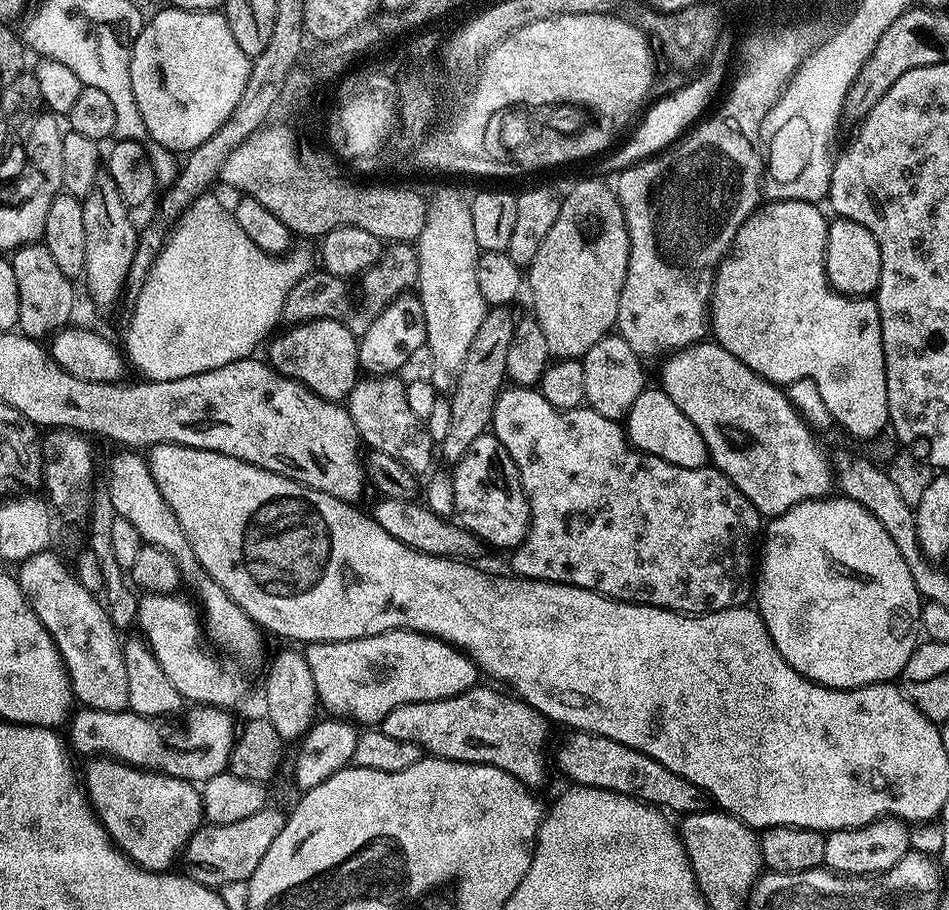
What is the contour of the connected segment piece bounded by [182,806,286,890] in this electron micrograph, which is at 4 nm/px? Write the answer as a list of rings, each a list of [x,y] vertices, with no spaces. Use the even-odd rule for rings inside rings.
[[[266,806],[258,810],[258,814],[250,814],[250,818],[241,818],[239,822],[229,824],[205,823],[188,839],[188,847],[182,853],[182,860],[188,863],[187,875],[203,884],[205,889],[218,890],[228,882],[242,882],[258,870],[258,862],[262,862],[262,854],[270,850],[270,842],[282,834],[286,816],[282,811]]]

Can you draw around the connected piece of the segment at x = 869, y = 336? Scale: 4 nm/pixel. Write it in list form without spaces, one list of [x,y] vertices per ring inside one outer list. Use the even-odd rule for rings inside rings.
[[[774,200],[764,202],[752,212],[746,222],[738,230],[735,241],[730,249],[730,254],[725,255],[718,271],[714,276],[714,283],[710,288],[710,332],[714,335],[715,343],[721,344],[734,358],[738,358],[750,370],[754,370],[763,378],[770,380],[777,386],[789,386],[798,379],[812,379],[822,394],[826,409],[837,425],[839,423],[852,436],[860,440],[868,440],[871,436],[879,434],[883,428],[889,427],[888,399],[886,398],[886,370],[884,369],[884,351],[882,350],[882,326],[875,299],[845,296],[837,292],[828,282],[828,271],[824,269],[824,251],[828,241],[829,217],[824,217],[819,212],[817,205],[811,200]]]

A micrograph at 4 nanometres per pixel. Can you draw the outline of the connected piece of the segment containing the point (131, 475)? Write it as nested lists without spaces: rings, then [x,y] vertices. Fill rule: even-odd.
[[[120,450],[117,451],[120,452],[117,454],[116,457],[113,458],[112,461],[108,464],[108,477],[106,477],[106,483],[108,485],[108,493],[110,494],[110,502],[114,502],[114,510],[116,511],[117,516],[121,516],[122,518],[126,518],[126,522],[130,522],[130,526],[134,526],[134,530],[138,530],[138,534],[140,535],[141,541],[146,544],[153,544],[154,546],[158,546],[162,550],[166,550],[166,554],[170,556],[176,563],[177,567],[180,568],[180,575],[183,577],[185,581],[192,583],[194,587],[196,587],[196,596],[198,599],[200,599],[200,604],[202,607],[204,607],[204,620],[203,623],[206,625],[208,623],[208,628],[212,632],[224,632],[224,652],[228,656],[233,656],[234,659],[237,660],[240,664],[256,664],[260,660],[260,655],[264,652],[264,640],[265,637],[262,635],[261,629],[250,619],[246,613],[242,611],[242,609],[239,608],[238,605],[235,604],[235,602],[232,601],[230,597],[226,594],[226,590],[222,590],[222,586],[218,586],[211,578],[205,574],[203,568],[201,568],[200,563],[196,561],[196,555],[194,554],[194,550],[190,546],[190,542],[186,538],[186,534],[182,530],[182,526],[178,522],[178,518],[174,518],[174,510],[170,510],[170,506],[166,502],[166,498],[162,498],[162,490],[158,490],[158,486],[154,482],[152,475],[150,474],[148,468],[147,468],[147,461],[145,460],[145,457],[141,455],[139,451],[136,450]]]

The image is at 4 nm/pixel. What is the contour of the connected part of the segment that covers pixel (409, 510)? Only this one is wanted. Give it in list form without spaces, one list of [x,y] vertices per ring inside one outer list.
[[[380,498],[377,501],[376,509],[371,509],[370,514],[376,519],[378,526],[382,526],[382,530],[386,530],[386,534],[390,534],[390,538],[398,538],[398,542],[431,556],[446,556],[465,562],[476,562],[481,559],[482,541],[480,537],[475,536],[460,523],[453,522],[447,516],[439,516],[416,500]]]

